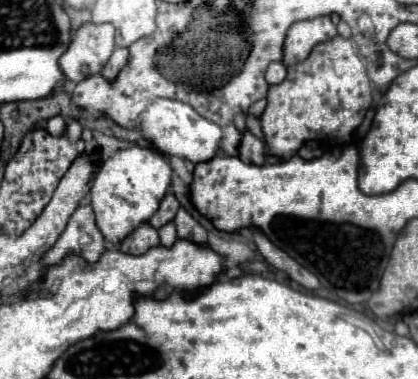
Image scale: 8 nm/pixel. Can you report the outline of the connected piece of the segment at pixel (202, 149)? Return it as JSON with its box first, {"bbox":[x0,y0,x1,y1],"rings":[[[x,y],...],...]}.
{"bbox":[139,98,223,164],"rings":[[[157,98],[147,106],[147,110],[141,114],[139,128],[151,138],[151,142],[157,146],[159,152],[189,160],[193,164],[209,162],[211,158],[215,158],[223,138],[223,130],[215,122],[195,112],[189,104],[167,98]]]}

